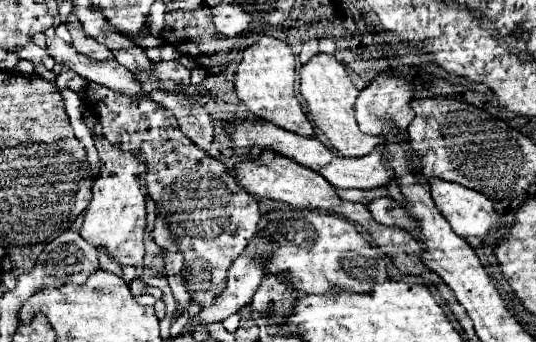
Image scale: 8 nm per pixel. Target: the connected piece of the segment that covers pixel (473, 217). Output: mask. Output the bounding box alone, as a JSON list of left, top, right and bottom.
[431,179,505,239]

